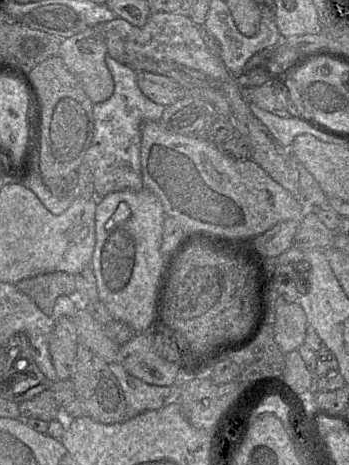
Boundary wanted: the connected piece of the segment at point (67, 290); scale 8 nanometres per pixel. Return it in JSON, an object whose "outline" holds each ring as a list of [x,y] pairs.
{"outline":[[[66,272],[40,274],[23,279],[16,286],[22,293],[30,297],[46,315],[52,314],[54,303],[59,296],[75,297],[76,294],[75,275]]]}

